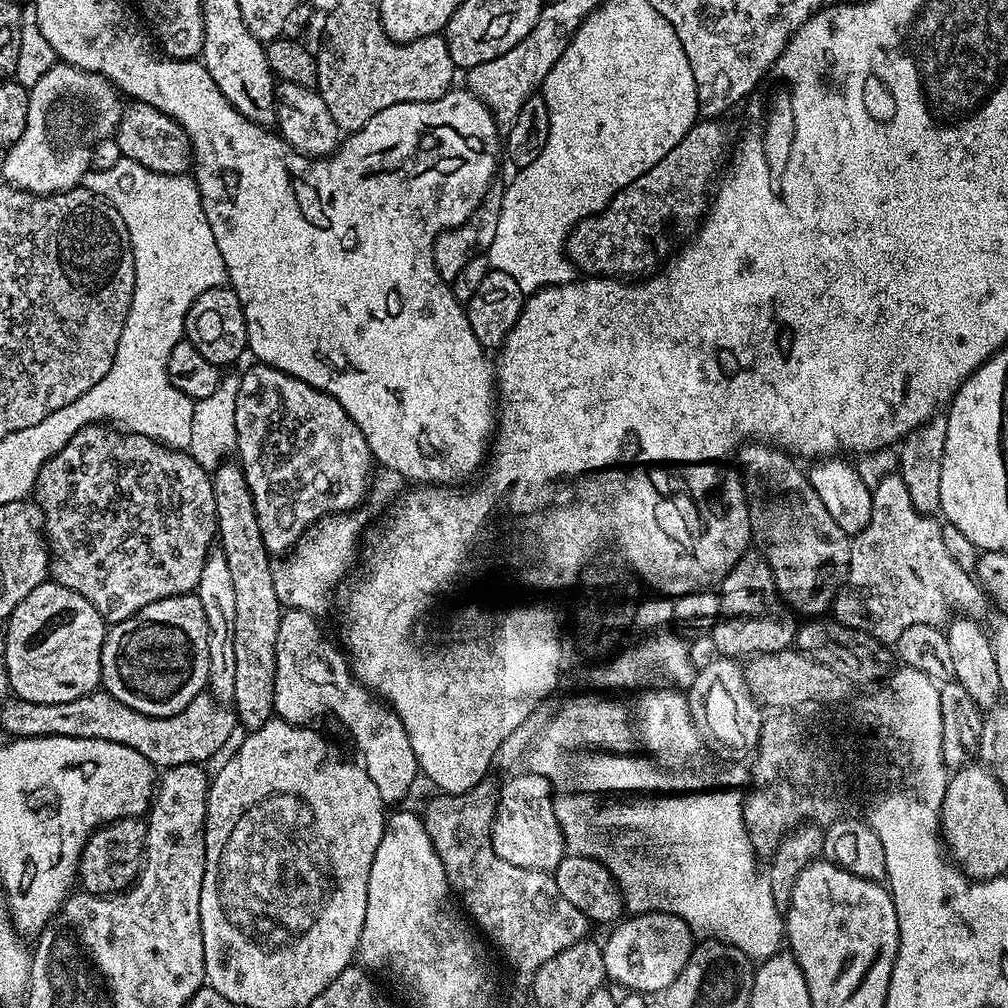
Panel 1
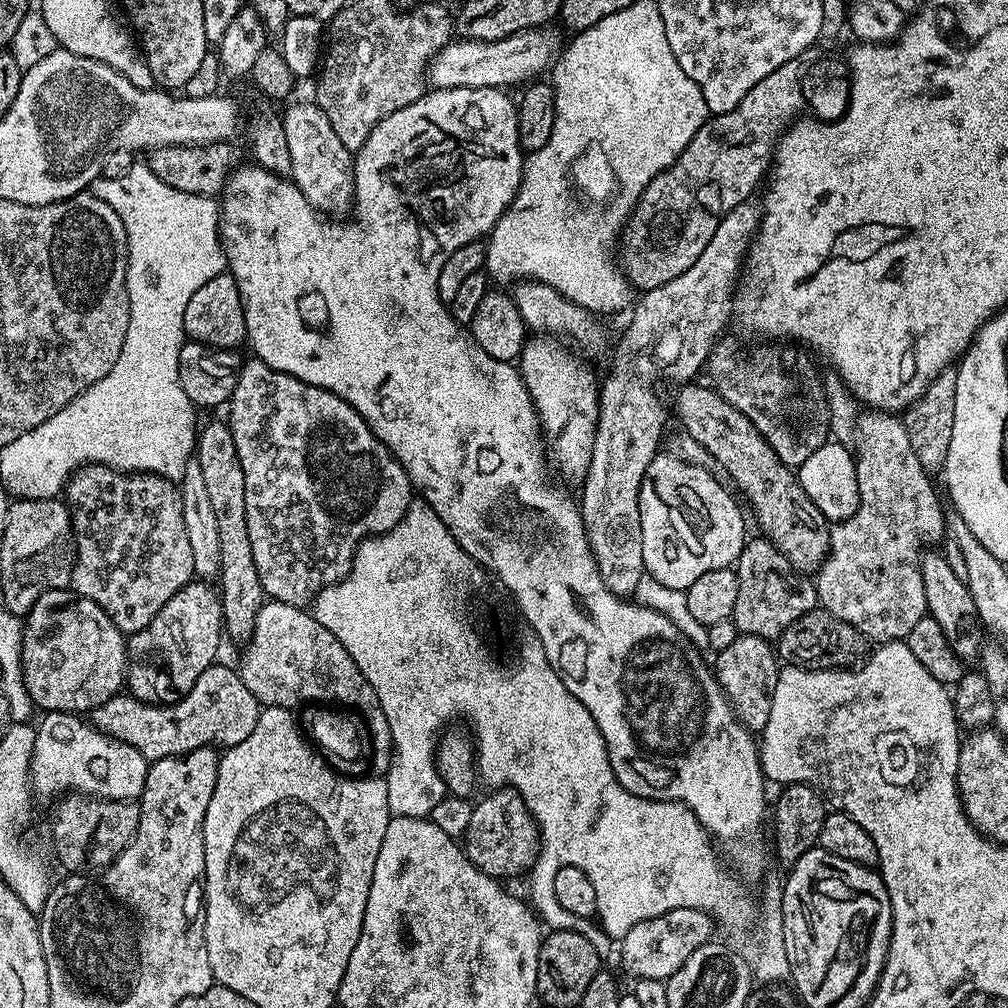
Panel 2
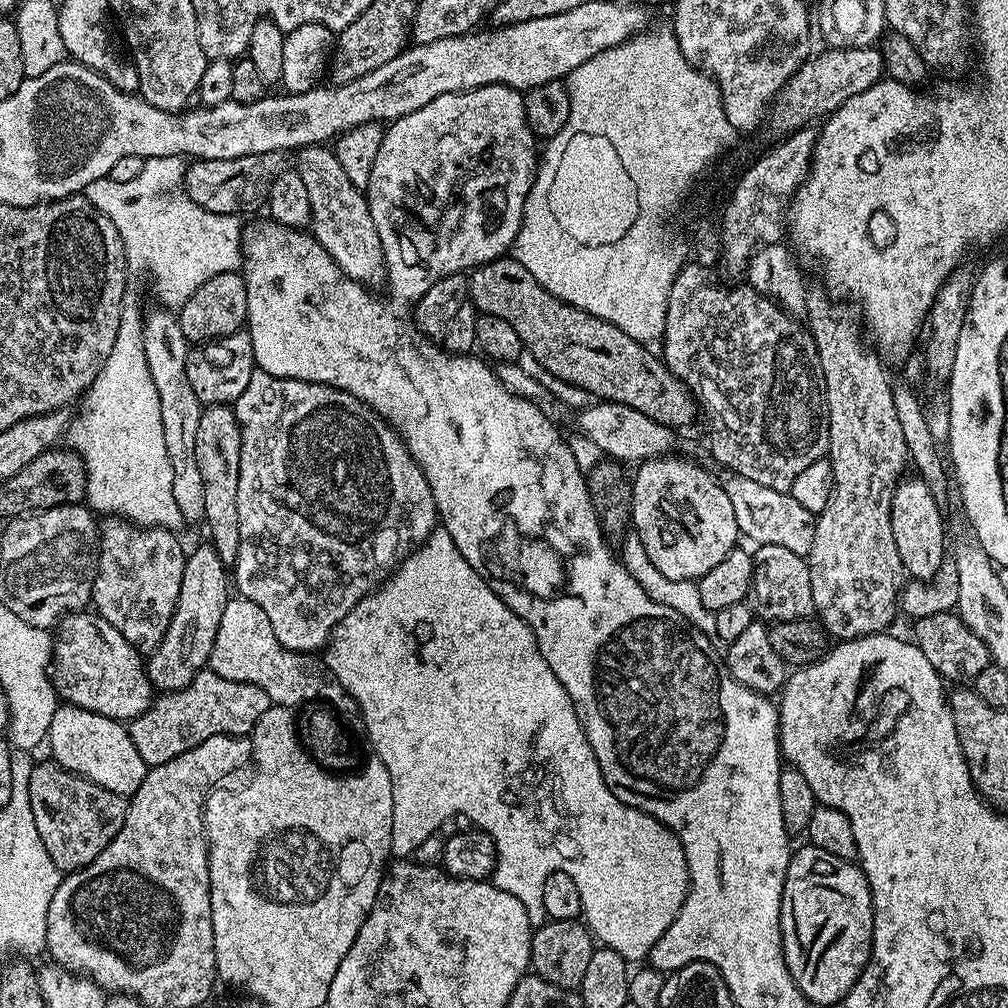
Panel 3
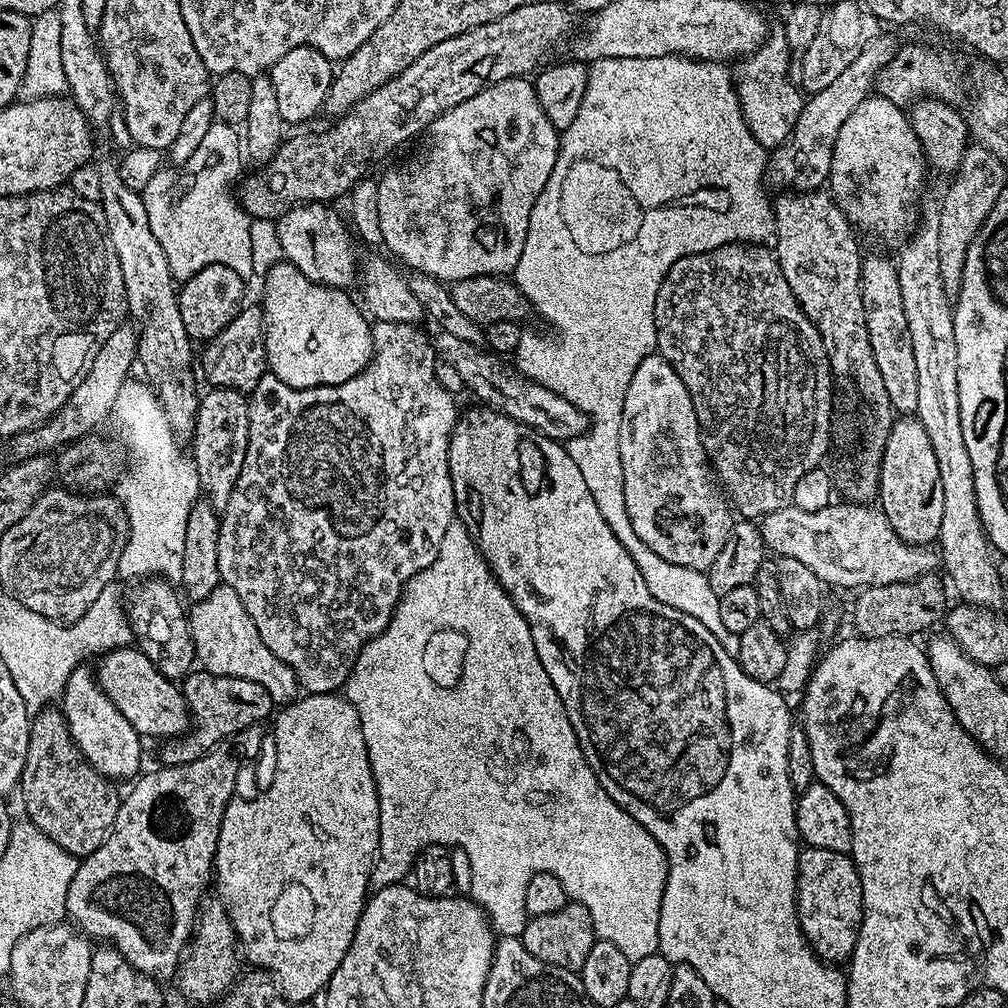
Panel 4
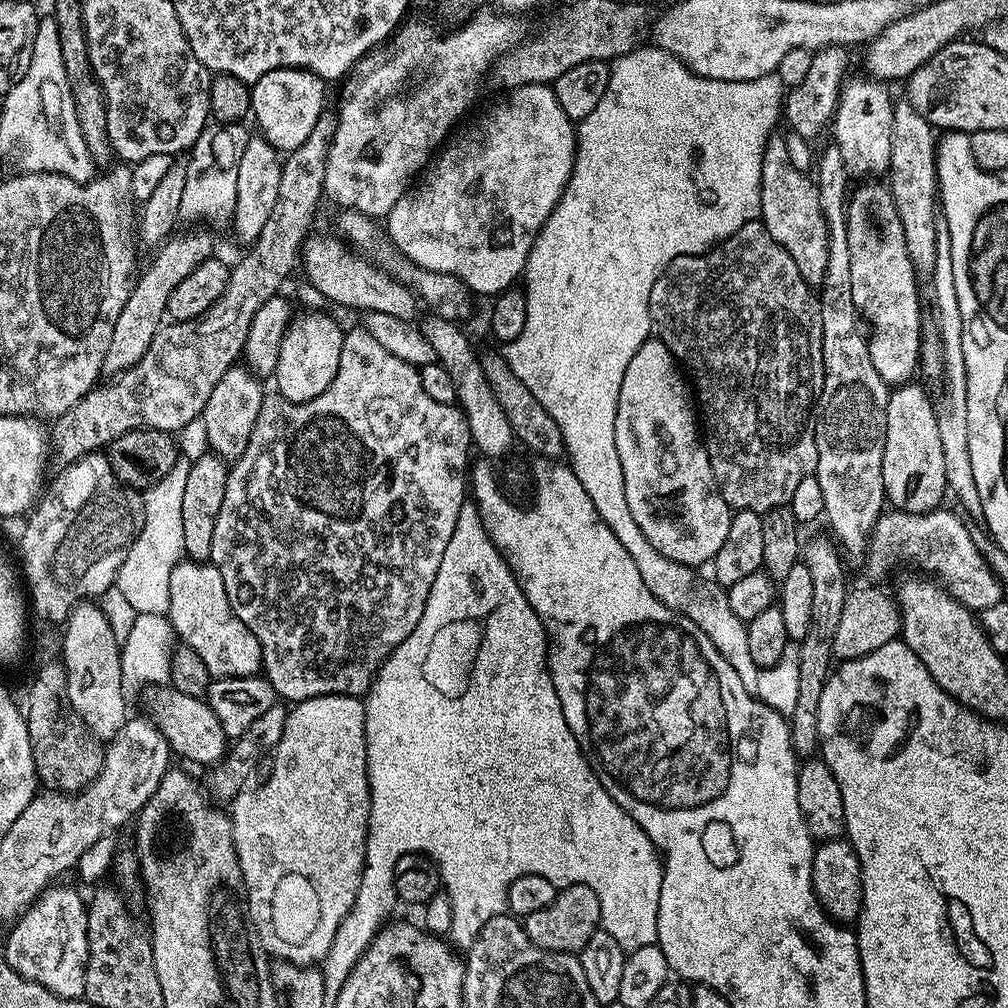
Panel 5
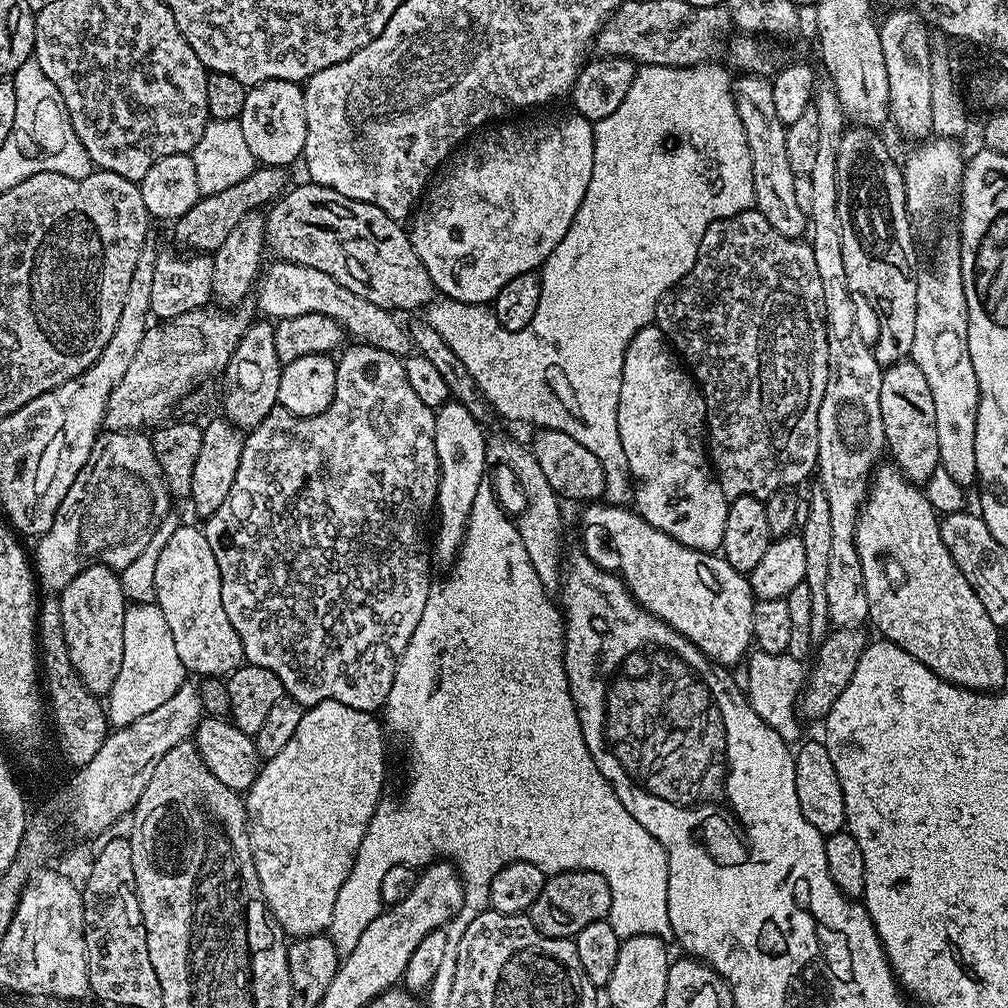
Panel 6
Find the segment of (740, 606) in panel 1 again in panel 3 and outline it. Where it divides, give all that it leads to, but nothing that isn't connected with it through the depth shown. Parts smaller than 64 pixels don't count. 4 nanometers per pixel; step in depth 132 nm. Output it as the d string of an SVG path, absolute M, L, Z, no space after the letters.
M759 545L754 552L750 603L755 615L764 622L809 619L815 613L816 607L814 590L810 590L807 559L786 550L783 546Z

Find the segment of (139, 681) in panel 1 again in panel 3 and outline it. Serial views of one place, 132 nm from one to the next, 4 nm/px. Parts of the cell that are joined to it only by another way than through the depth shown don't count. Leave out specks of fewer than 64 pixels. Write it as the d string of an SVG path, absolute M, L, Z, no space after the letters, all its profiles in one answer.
M204 542L184 557L182 590L170 626L162 642L147 657L146 667L153 689L161 693L178 692L187 688L197 672L207 665L210 650L214 644L214 634L218 632L218 622L222 620L222 610L226 610L230 599L230 572L222 562L211 543Z

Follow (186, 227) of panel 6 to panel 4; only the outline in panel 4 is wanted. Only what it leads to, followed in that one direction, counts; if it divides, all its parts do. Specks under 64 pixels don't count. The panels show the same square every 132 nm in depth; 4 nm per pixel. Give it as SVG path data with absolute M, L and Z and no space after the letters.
M125 322L102 342L102 350L98 350L98 355L90 366L90 370L74 386L74 394L66 398L66 402L49 420L44 420L38 426L27 428L11 437L12 460L19 462L29 460L35 456L45 456L62 450L67 444L74 443L78 438L91 436L97 431L96 428L104 419L112 416L112 407L118 398L118 390L122 388L127 380L133 375L132 364L137 363L136 342L138 332L131 323Z

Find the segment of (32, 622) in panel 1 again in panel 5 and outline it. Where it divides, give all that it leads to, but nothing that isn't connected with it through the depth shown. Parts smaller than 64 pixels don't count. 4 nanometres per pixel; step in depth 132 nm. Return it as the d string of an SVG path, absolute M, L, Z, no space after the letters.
M171 686L161 687L148 700L147 715L153 724L166 738L171 751L189 760L192 764L205 764L211 766L224 759L230 741L228 735L222 730L222 722L218 722L218 714L210 707L207 699L190 694L182 694Z

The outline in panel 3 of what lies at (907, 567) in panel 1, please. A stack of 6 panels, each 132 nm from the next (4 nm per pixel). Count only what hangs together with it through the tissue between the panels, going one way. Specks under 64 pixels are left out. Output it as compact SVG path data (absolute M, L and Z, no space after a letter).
M813 287L806 298L806 306L808 307L806 326L812 333L816 349L820 351L820 365L824 371L824 389L826 390L826 402L828 403L828 429L830 430L826 459L832 463L832 497L828 503L828 508L822 510L816 516L814 546L808 551L806 559L808 561L808 569L810 570L810 590L814 590L815 615L818 617L819 623L823 624L824 631L828 633L829 637L842 641L854 640L858 636L871 636L883 633L885 630L891 629L888 627L891 626L892 619L898 616L897 608L900 589L906 583L906 573L902 558L898 558L898 546L894 546L894 530L890 526L890 510L892 509L892 495L896 485L900 483L905 475L904 467L909 467L910 457L908 447L906 446L906 438L902 436L902 425L898 422L898 413L894 410L893 385L891 383L888 384L888 376L884 373L885 361L875 351L869 350L867 352L864 349L865 337L862 335L862 324L858 319L857 313L855 311L852 313L847 308L847 306L849 307L847 303L837 302L831 295L829 296L822 289Z

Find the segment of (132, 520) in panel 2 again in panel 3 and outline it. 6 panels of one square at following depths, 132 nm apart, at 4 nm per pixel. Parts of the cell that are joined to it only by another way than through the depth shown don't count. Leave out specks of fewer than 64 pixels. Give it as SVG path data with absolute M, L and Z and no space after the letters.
M119 516L101 519L99 526L100 557L91 599L94 611L97 616L106 618L106 622L110 622L126 642L133 644L137 652L151 654L162 642L176 609L178 594L182 590L186 548L180 545L177 533L167 528L141 528L139 524L129 524Z

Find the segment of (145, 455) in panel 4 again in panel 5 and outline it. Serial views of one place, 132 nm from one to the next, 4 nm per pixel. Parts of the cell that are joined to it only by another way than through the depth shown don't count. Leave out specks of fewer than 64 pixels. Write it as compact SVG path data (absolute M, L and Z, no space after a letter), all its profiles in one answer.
M177 459L172 472L157 484L143 489L144 525L138 538L126 554L126 562L116 575L115 586L130 602L137 616L142 614L165 614L170 606L170 574L174 566L185 559L182 542L182 498L186 487L189 461Z

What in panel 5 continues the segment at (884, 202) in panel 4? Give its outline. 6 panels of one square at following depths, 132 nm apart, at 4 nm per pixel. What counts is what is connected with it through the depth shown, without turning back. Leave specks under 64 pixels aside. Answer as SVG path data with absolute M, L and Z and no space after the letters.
M871 82L872 84L845 83L840 90L840 103L836 105L834 117L834 129L836 128L835 143L842 150L842 162L846 162L849 173L853 177L864 176L867 172L889 171L890 146L892 145L892 106L893 97L888 97L888 92L883 83Z

